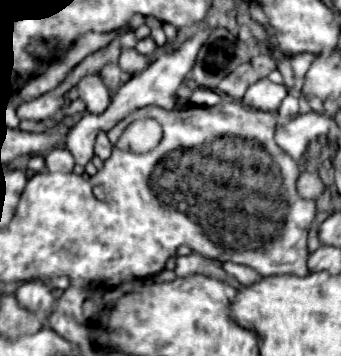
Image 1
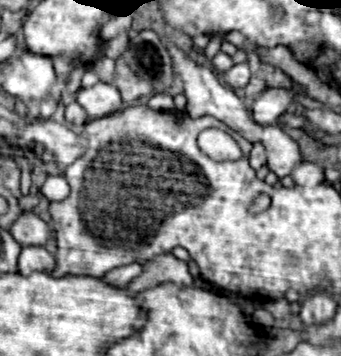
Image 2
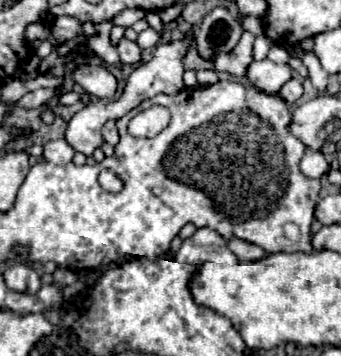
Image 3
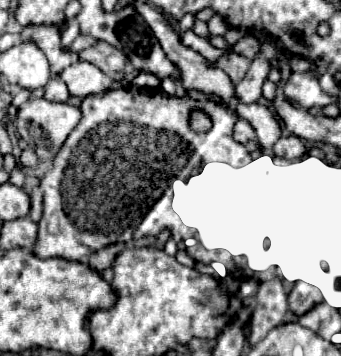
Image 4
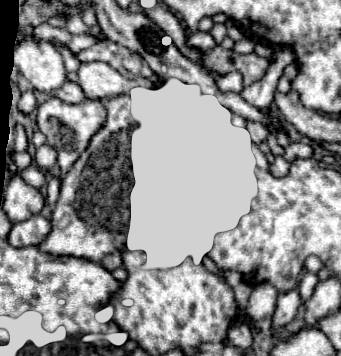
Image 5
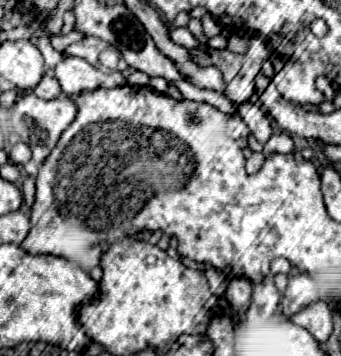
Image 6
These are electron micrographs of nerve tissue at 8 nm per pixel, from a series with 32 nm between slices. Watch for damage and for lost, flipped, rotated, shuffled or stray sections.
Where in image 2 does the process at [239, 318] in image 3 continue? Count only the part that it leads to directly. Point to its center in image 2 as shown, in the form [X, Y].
[37, 325]

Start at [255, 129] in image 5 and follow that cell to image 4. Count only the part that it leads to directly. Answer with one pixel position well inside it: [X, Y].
[243, 131]

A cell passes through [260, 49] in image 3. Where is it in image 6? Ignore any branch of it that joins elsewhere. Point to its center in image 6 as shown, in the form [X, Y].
[60, 42]

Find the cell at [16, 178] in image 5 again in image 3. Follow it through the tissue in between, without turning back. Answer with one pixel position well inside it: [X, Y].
[334, 210]

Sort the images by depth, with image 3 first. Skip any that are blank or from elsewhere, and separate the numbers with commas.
3, 2, 1, 4, 6, 5

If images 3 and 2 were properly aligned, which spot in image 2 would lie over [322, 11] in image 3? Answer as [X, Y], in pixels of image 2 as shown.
[46, 35]

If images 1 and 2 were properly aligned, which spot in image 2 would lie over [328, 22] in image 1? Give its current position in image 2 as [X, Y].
[35, 22]

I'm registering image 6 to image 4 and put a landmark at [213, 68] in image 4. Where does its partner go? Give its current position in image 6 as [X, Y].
[206, 64]

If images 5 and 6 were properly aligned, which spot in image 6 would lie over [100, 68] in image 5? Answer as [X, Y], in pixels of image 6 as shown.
[76, 64]

